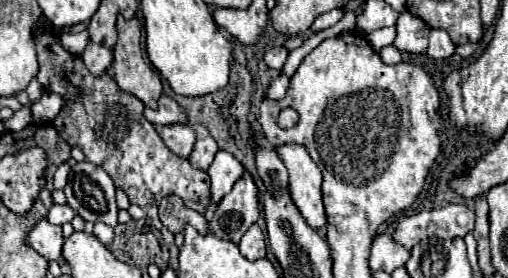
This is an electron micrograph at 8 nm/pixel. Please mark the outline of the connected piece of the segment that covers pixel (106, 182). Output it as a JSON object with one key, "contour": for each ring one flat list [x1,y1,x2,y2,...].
{"contour":[[76,163,68,175,68,185,64,187,68,205,90,223,106,223,110,227,118,225,116,207,116,187,112,177,94,163]]}

